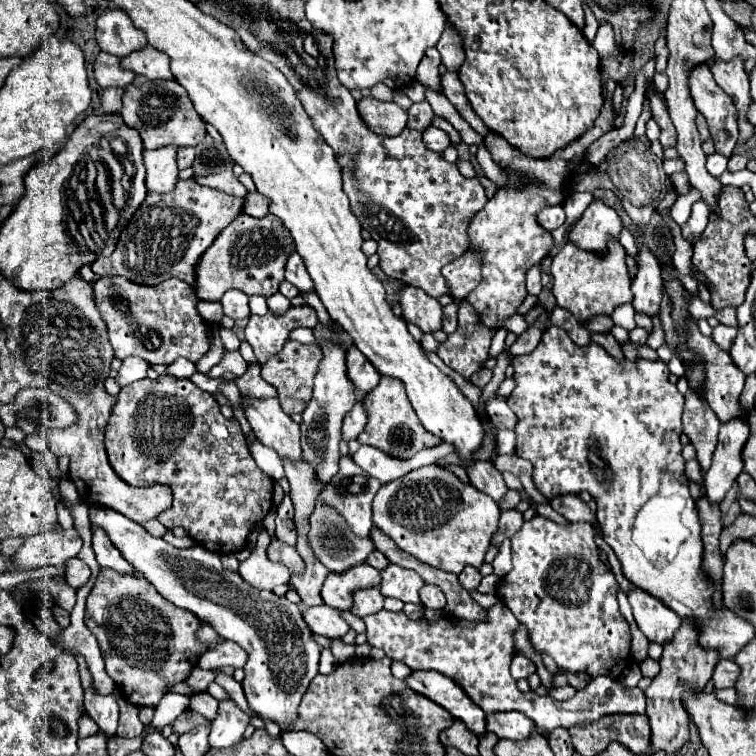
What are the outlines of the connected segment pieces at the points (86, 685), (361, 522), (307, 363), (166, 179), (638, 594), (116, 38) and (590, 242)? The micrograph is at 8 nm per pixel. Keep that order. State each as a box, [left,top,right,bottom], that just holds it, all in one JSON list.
[[74,655,121,737],[321,457,381,535],[261,339,321,415],[145,147,177,195],[627,585,681,643],[95,7,147,57],[569,199,621,253]]

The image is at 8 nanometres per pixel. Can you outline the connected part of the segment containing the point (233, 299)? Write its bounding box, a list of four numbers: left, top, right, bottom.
[221,289,249,319]

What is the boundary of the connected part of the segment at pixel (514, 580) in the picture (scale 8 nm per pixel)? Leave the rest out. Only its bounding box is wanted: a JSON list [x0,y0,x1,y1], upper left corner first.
[497,515,631,679]

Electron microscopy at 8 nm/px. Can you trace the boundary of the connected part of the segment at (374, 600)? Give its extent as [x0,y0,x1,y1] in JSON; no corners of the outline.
[351,589,383,617]

